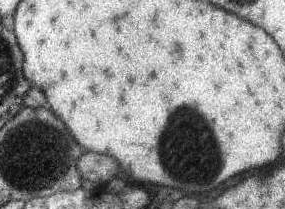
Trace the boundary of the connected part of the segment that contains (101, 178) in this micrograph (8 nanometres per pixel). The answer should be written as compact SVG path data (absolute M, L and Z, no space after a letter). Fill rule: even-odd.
M87 150L78 155L76 168L83 179L93 181L99 188L120 171L117 160L114 160L111 156L88 152Z

